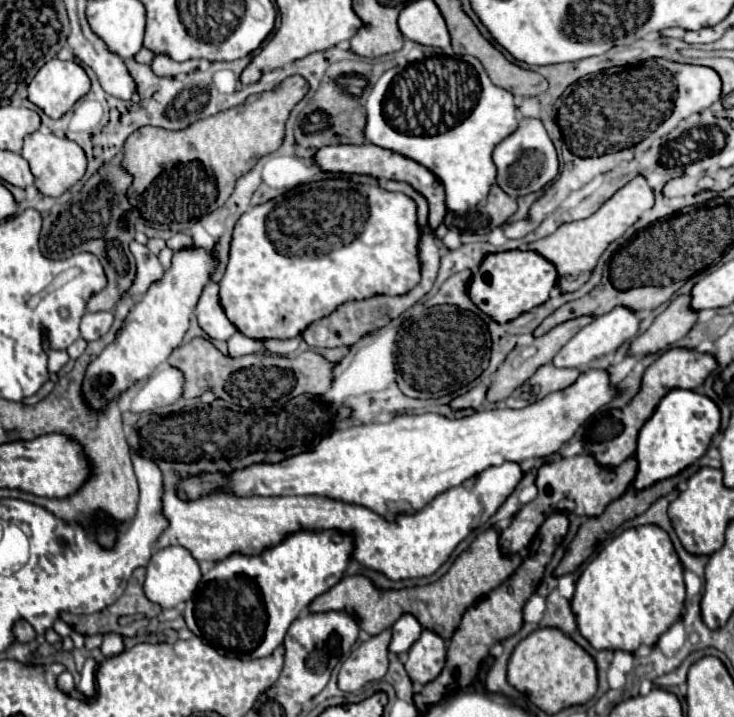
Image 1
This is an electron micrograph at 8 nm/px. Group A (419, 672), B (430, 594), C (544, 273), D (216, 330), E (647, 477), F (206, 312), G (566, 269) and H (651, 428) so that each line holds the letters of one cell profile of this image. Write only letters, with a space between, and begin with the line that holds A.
A
B
C
D F
E H
G

